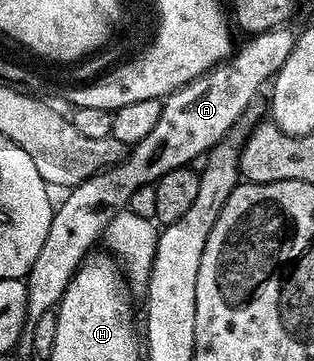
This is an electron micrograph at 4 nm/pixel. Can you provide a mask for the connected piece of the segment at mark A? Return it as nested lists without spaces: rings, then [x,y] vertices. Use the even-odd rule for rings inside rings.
[[[288,25],[276,26],[273,30],[268,30],[262,34],[252,35],[245,43],[236,47],[235,53],[220,62],[217,66],[212,66],[205,74],[201,74],[195,80],[191,80],[183,88],[179,88],[161,104],[161,115],[159,124],[151,128],[151,133],[143,136],[136,146],[126,153],[122,162],[116,162],[114,166],[106,166],[95,176],[83,180],[79,185],[72,187],[69,194],[62,202],[56,203],[51,220],[51,228],[47,231],[47,240],[43,240],[43,248],[39,256],[35,256],[35,264],[31,264],[28,274],[23,281],[27,288],[27,316],[26,323],[32,324],[43,316],[43,312],[53,310],[57,303],[61,301],[63,292],[67,284],[75,276],[75,272],[80,268],[81,262],[86,254],[98,245],[99,239],[104,235],[105,228],[115,215],[121,210],[126,209],[129,198],[139,188],[151,186],[157,183],[167,172],[179,170],[193,164],[197,157],[208,155],[217,143],[225,139],[232,126],[240,123],[242,115],[254,103],[257,93],[261,90],[261,85],[268,83],[279,68],[283,68],[283,60],[291,56],[293,47],[294,31],[289,31]]]

